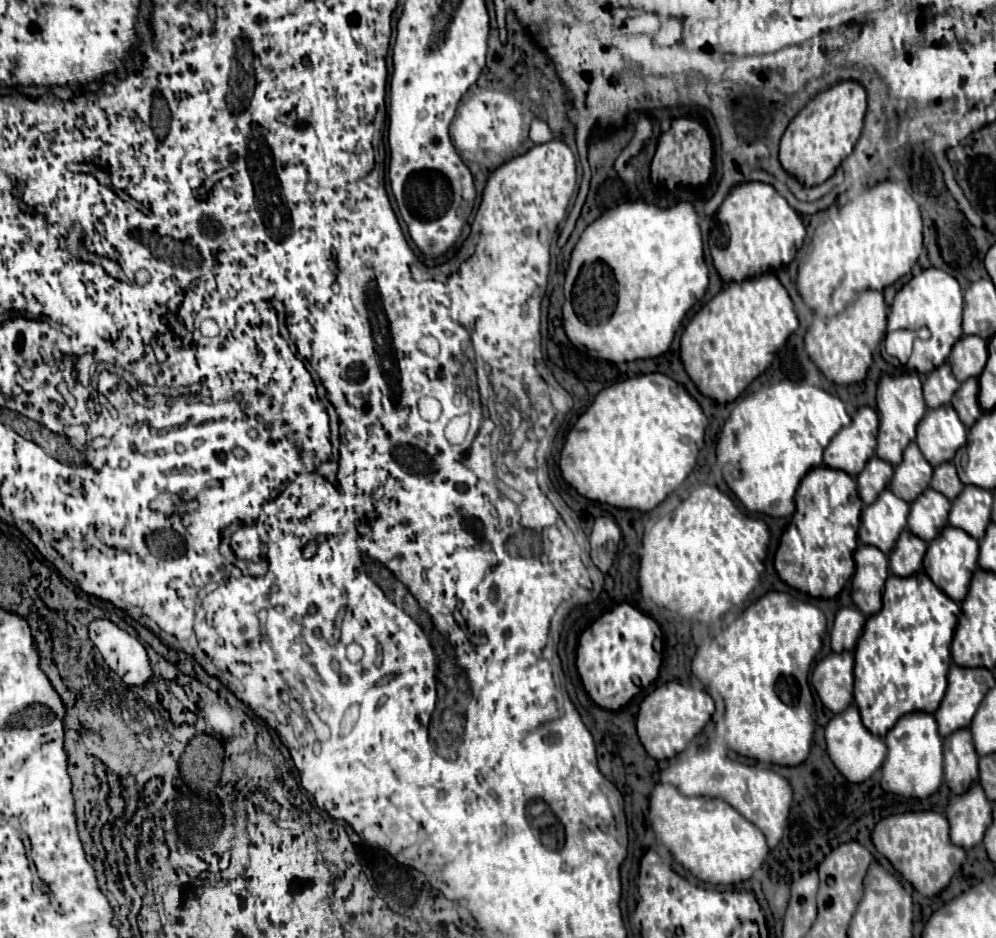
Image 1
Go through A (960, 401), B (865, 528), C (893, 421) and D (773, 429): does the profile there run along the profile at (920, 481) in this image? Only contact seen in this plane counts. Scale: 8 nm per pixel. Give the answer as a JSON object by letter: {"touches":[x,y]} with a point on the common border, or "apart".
{"A":"apart","B":{"touches":[898,496]},"C":{"touches":[903,450]},"D":"apart"}

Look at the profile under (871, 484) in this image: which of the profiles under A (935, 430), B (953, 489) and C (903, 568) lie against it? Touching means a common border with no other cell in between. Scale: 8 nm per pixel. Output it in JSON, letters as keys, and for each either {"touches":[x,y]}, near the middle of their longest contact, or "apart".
{"A":"apart","B":"apart","C":"apart"}

